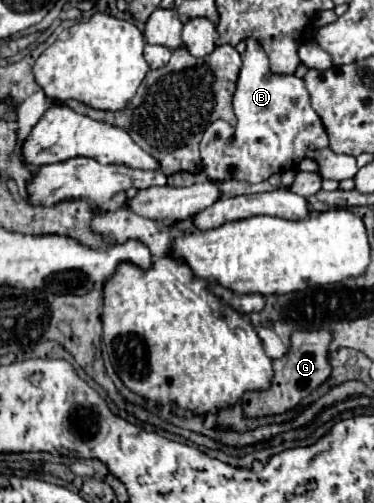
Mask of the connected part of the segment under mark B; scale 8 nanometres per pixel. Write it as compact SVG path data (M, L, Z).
M247 38L245 42L247 50L243 54L237 92L233 96L237 124L229 126L227 122L217 120L205 130L201 140L201 158L205 166L203 174L211 180L263 182L271 174L297 168L303 158L313 158L319 164L323 178L353 178L357 174L355 158L329 150L327 132L317 112L311 108L309 92L303 80L273 74L263 46L253 38Z

